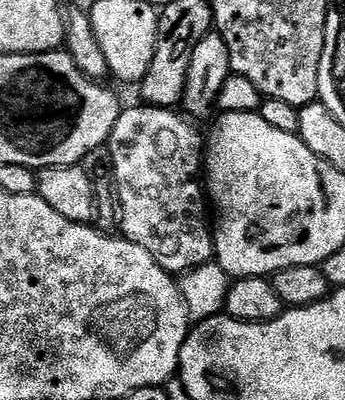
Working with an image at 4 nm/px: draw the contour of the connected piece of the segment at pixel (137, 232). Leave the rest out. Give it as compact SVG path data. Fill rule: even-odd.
M147 104L139 105L132 106L129 110L128 107L121 109L118 120L114 124L114 128L110 132L106 143L110 173L118 203L118 230L123 237L129 238L130 241L142 248L146 248L146 252L150 252L150 256L154 256L154 260L158 260L158 264L164 270L167 270L169 274L183 276L190 270L196 270L200 266L209 265L214 258L214 230L210 225L210 206L206 201L205 187L202 185L202 167L206 153L206 138L203 133L200 135L196 131L197 123L195 121L189 120L183 113L177 112L175 109L162 106L149 106Z

